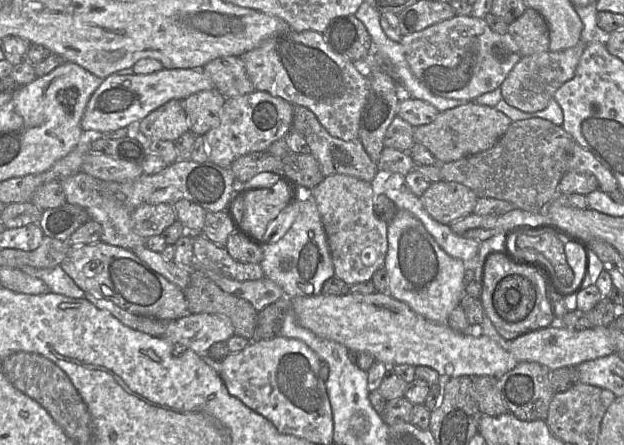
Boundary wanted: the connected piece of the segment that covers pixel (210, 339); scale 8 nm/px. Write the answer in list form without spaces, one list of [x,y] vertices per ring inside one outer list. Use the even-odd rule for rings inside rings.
[[[198,313],[198,314],[186,314],[185,316],[179,319],[169,321],[165,333],[162,336],[155,336],[155,337],[160,337],[172,343],[183,345],[199,355],[199,354],[207,354],[207,350],[211,347],[213,343],[221,341],[226,342],[233,335],[234,335],[234,327],[231,321],[227,317],[223,315]]]

